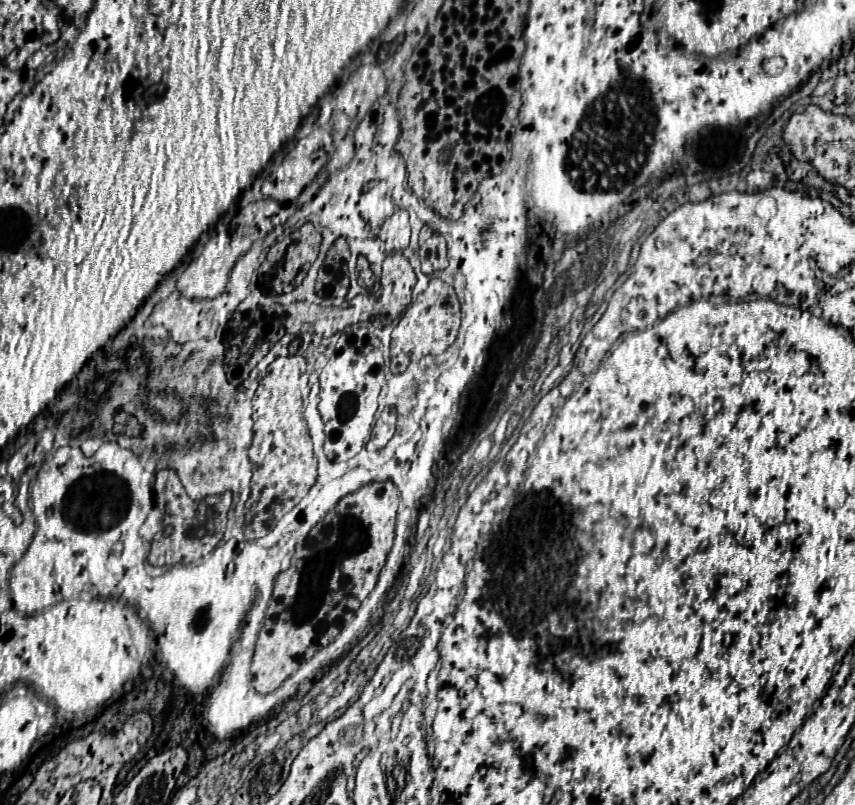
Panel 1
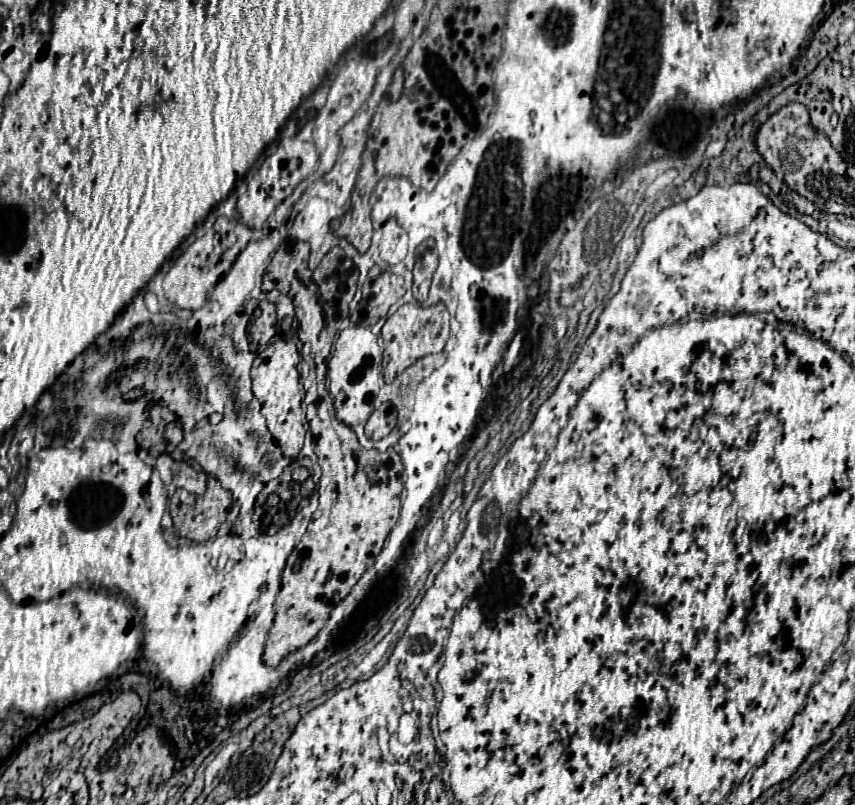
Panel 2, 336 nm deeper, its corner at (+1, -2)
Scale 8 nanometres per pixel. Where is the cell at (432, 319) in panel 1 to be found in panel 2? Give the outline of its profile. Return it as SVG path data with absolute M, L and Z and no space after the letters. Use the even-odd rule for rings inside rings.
M437 302L429 308L417 306L417 304L403 304L393 316L387 318L385 326L381 328L383 338L383 378L385 382L393 382L399 372L403 372L407 366L411 366L415 360L443 352L445 342L449 338L449 320L451 314L443 302Z

